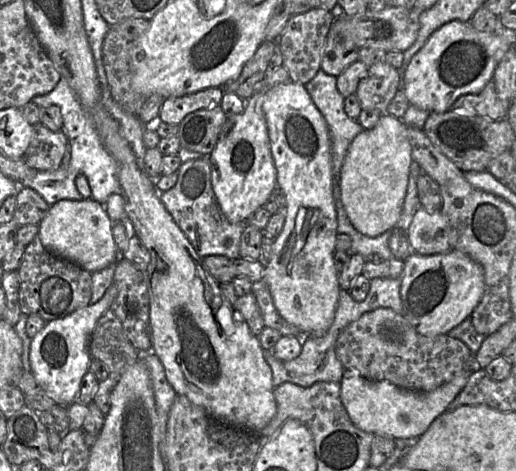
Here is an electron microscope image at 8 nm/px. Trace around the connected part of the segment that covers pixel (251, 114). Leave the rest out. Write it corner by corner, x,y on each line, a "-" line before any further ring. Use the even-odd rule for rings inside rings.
281,66
273,72
268,72
267,70
267,75
262,81
261,88
246,101
243,113
228,118
220,133
215,149
207,156
211,165
211,184
215,198
222,213
232,223
245,222
251,214
263,207
277,186
277,172
271,154
268,130
262,109
263,93
268,88
278,84
285,84
289,81
289,74
285,67

